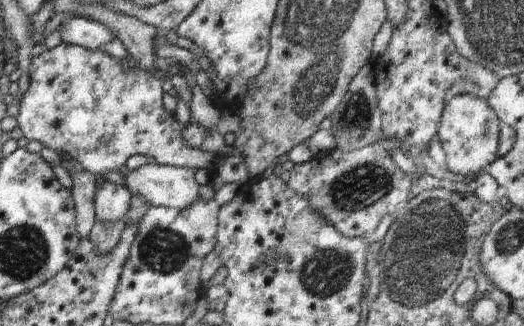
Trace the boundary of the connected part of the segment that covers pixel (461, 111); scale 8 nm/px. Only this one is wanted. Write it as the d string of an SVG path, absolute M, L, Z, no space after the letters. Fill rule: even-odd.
M459 94L445 105L442 120L438 126L439 140L445 151L449 176L473 179L485 166L498 159L500 120L487 104L486 99L473 94Z

